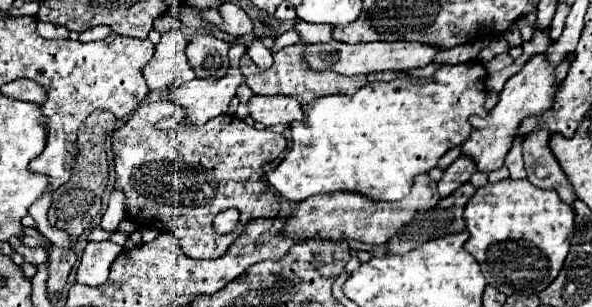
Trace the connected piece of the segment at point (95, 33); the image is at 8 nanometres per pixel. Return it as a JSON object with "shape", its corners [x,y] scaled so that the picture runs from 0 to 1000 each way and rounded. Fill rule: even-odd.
{"shape":[[[162,85],[162,91],[152,91],[152,98],[139,104],[139,111],[132,117],[132,130],[135,130],[135,137],[155,137],[155,130],[179,124],[186,104],[189,104],[189,98],[186,98],[182,85]]]}

